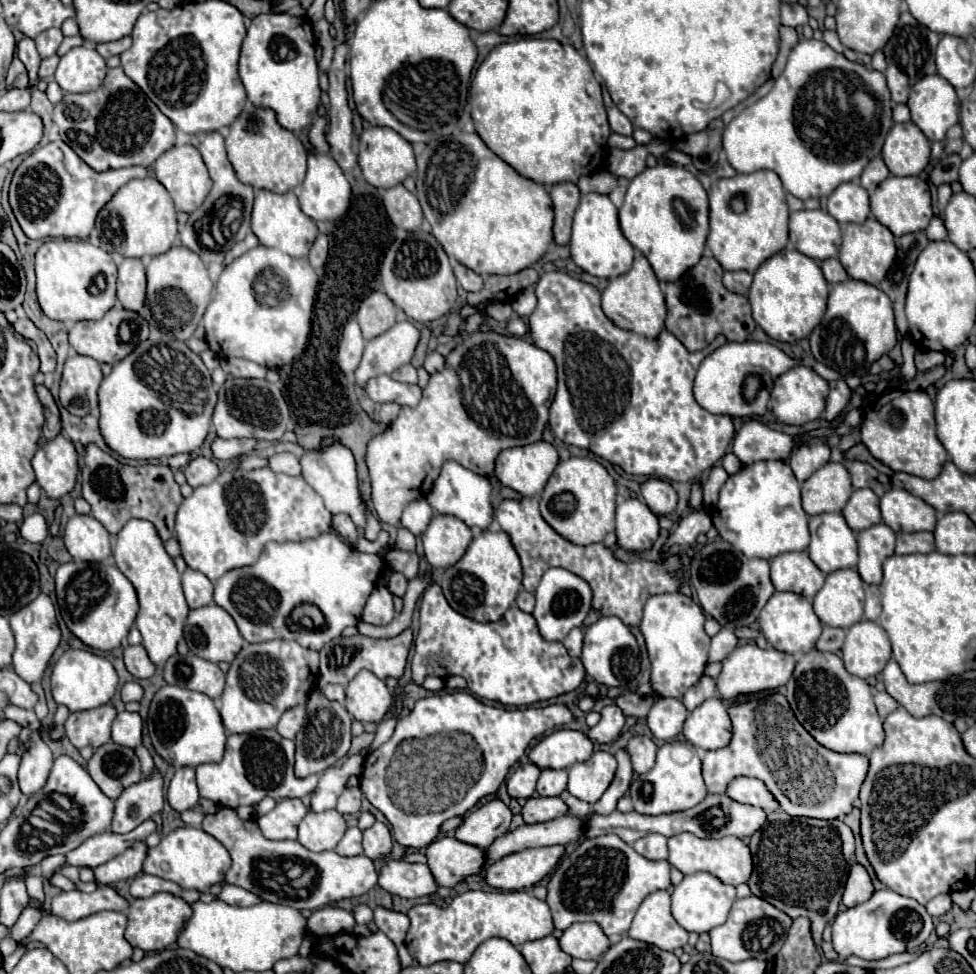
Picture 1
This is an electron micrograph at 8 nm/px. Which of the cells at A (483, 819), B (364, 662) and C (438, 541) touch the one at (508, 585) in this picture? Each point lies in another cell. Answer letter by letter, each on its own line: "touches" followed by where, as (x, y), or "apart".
A: apart
B: apart
C: touches (461, 555)

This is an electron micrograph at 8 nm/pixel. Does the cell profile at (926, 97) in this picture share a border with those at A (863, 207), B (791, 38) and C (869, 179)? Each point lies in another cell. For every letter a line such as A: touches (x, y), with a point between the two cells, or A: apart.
A: apart
B: apart
C: apart

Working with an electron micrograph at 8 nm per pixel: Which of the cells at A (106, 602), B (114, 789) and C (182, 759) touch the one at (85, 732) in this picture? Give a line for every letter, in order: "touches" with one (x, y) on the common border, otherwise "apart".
A: apart
B: touches (103, 744)
C: apart

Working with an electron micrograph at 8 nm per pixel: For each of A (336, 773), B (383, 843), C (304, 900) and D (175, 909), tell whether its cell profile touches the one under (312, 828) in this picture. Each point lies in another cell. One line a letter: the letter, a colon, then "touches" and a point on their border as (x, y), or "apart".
A: touches (322, 810)
B: apart
C: touches (312, 850)
D: apart

